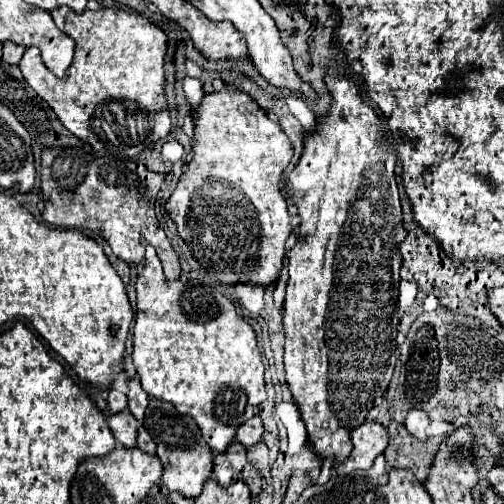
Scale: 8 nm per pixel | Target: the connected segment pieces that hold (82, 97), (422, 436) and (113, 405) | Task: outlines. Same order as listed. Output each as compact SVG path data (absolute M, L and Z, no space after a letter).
M57 7L53 9L53 21L75 41L75 57L67 75L63 79L57 79L53 73L49 73L49 69L41 61L40 50L35 46L26 48L19 61L19 69L31 89L49 103L59 121L79 139L87 141L99 155L137 157L149 145L165 139L171 129L167 99L163 95L163 59L167 51L167 35L159 27L149 23L143 15L129 13L125 9L103 7L97 11L87 9L83 13L75 13L69 7Z
M409 411L407 421L405 421L407 431L419 439L419 441L427 441L427 433L425 429L429 427L429 417L425 417L425 411Z
M111 389L109 395L107 395L107 405L109 405L109 411L111 413L117 413L117 411L123 411L127 407L127 397L125 393L117 391L117 389Z

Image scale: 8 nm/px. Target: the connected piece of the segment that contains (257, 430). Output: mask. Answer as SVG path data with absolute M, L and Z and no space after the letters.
M255 415L253 419L249 419L247 423L243 423L237 429L237 441L243 443L245 447L251 447L255 443L259 443L263 437L263 425L261 425L261 417Z

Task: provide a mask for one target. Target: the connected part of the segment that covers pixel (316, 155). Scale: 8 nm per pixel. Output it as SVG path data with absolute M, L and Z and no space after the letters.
M327 69L325 71L325 85L327 91L331 95L331 107L325 115L325 119L309 133L305 133L305 149L303 155L299 159L299 163L295 165L295 169L289 173L287 181L285 181L285 189L291 197L291 201L297 205L299 217L301 217L301 225L299 225L299 235L297 235L297 243L295 247L287 253L287 269L289 269L289 281L287 281L287 295L285 295L285 303L283 303L283 329L285 329L285 375L287 375L287 385L295 397L295 403L299 407L301 419L307 427L309 433L309 443L315 449L317 455L321 455L323 459L331 459L333 463L339 463L341 459L345 459L345 455L351 453L351 431L355 427L359 427L369 409L373 407L373 401L377 397L381 397L391 381L393 369L395 369L395 335L397 335L397 323L399 323L399 315L397 315L397 291L399 291L399 269L401 269L401 253L399 253L399 243L405 239L407 231L403 227L403 213L401 213L401 203L399 203L399 191L397 191L397 181L395 181L395 149L387 139L383 121L379 119L379 115L375 113L373 107L369 107L359 93L357 81L351 77L345 77L343 73L339 73L337 69Z

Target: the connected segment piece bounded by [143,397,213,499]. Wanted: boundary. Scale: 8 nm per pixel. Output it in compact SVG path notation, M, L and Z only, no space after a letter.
M149 397L143 425L157 445L157 457L163 463L161 481L165 487L169 487L169 491L181 491L187 499L195 499L213 471L213 451L205 443L199 425L189 415L177 413L171 403L155 397Z

